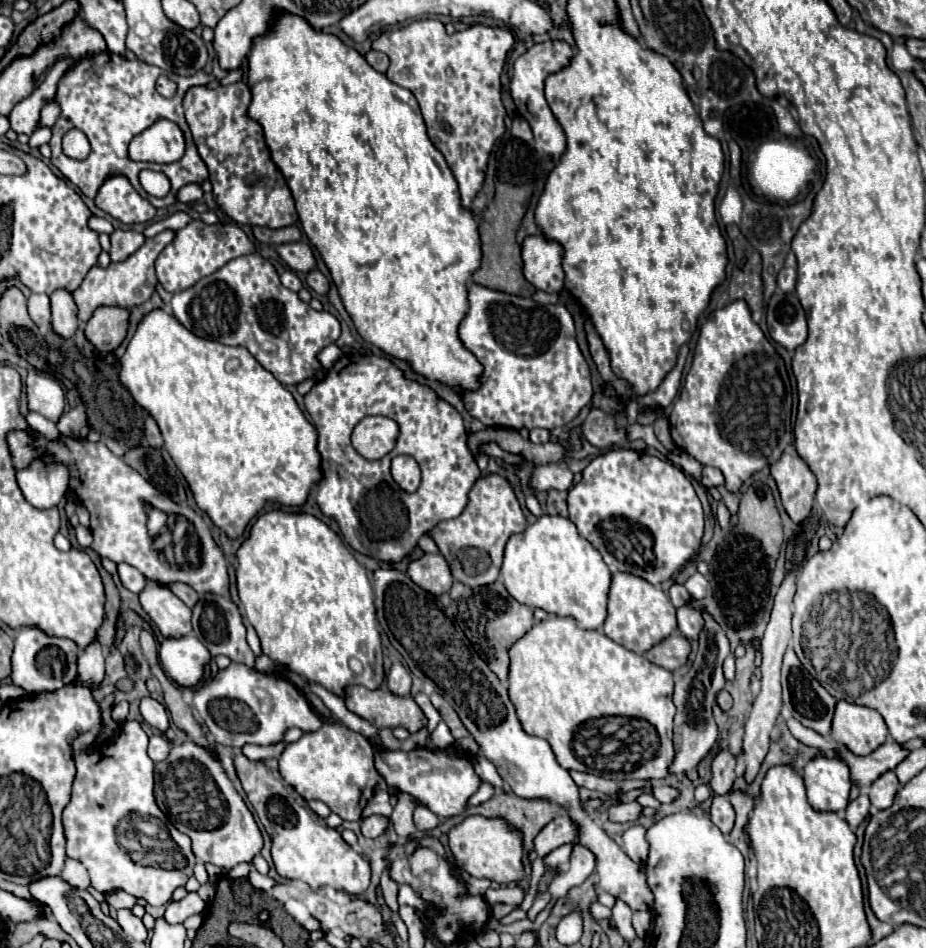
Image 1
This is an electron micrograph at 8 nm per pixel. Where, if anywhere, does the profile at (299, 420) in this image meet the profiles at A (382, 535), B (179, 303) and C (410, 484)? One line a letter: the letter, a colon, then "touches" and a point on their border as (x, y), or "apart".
A: touches (320, 457)
B: touches (227, 345)
C: apart

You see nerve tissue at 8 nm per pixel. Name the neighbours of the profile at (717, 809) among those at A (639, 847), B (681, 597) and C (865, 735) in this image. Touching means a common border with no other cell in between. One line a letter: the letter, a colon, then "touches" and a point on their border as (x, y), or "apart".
A: apart
B: apart
C: apart

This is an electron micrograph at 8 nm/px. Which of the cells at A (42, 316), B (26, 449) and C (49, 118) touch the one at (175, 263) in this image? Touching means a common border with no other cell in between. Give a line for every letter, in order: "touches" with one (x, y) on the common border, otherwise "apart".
A: apart
B: apart
C: apart

